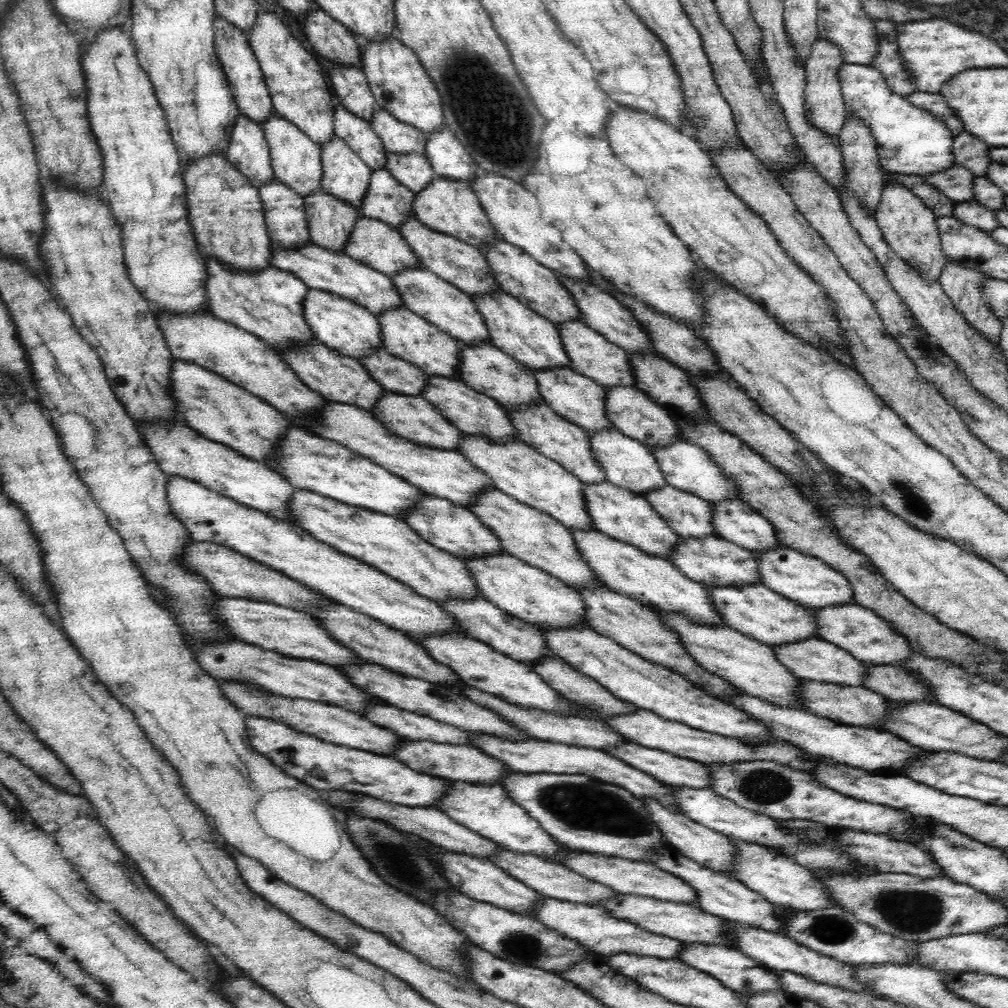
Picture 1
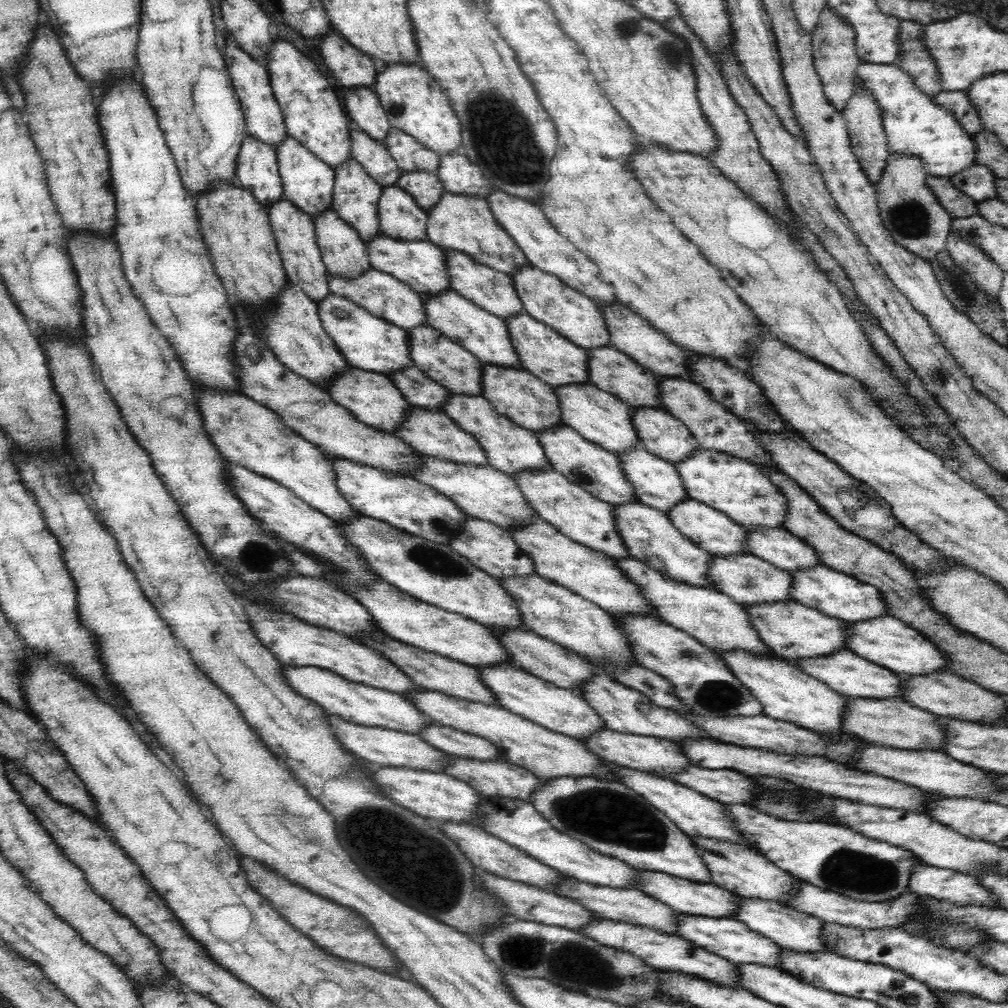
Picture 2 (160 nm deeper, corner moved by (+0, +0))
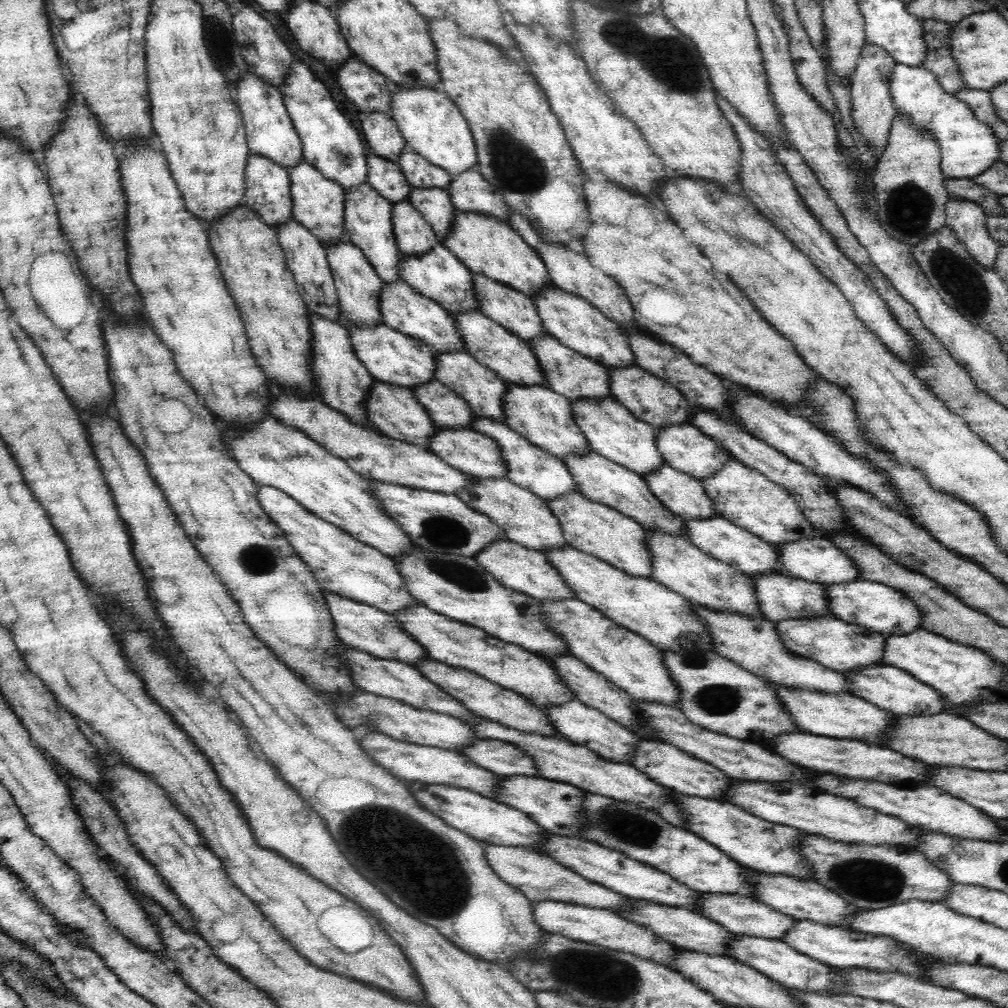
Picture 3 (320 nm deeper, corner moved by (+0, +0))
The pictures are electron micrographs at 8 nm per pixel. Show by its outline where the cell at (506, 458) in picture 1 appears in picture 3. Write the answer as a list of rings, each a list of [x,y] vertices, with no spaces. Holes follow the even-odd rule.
[[[568,493],[548,503],[556,518],[559,518],[567,544],[572,548],[598,558],[632,577],[652,579],[654,561],[649,551],[647,531],[635,519],[609,506],[592,502],[580,493]]]

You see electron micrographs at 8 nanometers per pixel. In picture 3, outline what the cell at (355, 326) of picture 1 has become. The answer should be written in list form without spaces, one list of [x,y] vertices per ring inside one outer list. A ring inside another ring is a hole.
[[[342,314],[338,324],[348,329],[356,357],[360,359],[368,372],[371,372],[376,381],[414,390],[417,386],[437,380],[435,378],[436,365],[438,364],[436,363],[437,354],[424,342],[393,330],[387,325],[378,326],[374,330],[355,328],[342,318]]]

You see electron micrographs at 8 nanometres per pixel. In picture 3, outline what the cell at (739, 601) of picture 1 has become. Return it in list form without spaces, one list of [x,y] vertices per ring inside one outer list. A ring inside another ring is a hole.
[[[834,616],[783,620],[777,630],[784,646],[794,654],[818,661],[839,673],[849,673],[874,665],[886,665],[883,659],[887,637],[872,629],[847,623]]]

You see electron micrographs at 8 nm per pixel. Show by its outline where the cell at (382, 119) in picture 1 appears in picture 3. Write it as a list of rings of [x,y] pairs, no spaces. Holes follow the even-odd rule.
[[[408,146],[403,150],[398,164],[413,189],[450,188],[450,173],[439,166],[431,165]]]

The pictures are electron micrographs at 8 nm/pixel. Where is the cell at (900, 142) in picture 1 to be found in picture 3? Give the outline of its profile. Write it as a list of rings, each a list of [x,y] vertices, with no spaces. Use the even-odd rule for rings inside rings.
[[[897,64],[890,78],[891,95],[897,112],[909,114],[911,122],[935,134],[941,152],[941,169],[948,179],[970,178],[982,174],[1000,156],[1000,141],[992,127],[976,118],[971,106],[950,94],[926,68]]]

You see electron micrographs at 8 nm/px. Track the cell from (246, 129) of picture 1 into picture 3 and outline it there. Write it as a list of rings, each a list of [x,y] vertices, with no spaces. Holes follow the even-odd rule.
[[[251,154],[245,168],[244,206],[254,211],[268,227],[278,229],[280,225],[293,218],[293,202],[291,195],[291,178],[287,169],[272,163],[264,157]]]

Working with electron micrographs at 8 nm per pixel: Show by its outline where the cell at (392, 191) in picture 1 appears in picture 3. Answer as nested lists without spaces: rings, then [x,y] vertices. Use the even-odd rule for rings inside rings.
[[[409,200],[393,205],[392,220],[397,246],[403,256],[419,257],[436,246],[432,227]]]

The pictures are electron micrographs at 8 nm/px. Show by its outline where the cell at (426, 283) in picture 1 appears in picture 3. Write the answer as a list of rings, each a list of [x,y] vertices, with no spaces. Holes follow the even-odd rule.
[[[466,312],[466,314],[458,314],[453,318],[458,323],[459,332],[463,334],[464,341],[466,341],[468,355],[494,371],[507,385],[549,388],[547,378],[540,368],[536,355],[520,338],[515,337],[508,330],[505,330],[481,313],[479,314],[479,312]]]

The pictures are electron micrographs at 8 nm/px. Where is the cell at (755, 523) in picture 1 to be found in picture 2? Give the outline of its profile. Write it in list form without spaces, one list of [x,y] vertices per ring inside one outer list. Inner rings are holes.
[[[747,529],[747,548],[753,556],[789,573],[824,566],[812,546],[786,529]]]

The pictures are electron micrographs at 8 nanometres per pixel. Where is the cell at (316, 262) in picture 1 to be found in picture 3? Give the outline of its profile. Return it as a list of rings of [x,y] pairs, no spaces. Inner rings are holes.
[[[383,284],[382,294],[380,294],[380,313],[384,317],[384,323],[389,328],[401,332],[402,334],[414,337],[424,342],[436,354],[468,354],[466,341],[463,334],[459,332],[460,327],[443,307],[435,301],[416,293],[408,284]]]

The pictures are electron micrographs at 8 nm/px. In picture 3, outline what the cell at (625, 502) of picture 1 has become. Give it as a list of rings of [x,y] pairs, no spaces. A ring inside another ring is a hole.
[[[647,531],[647,541],[654,567],[651,578],[670,590],[681,594],[690,603],[702,605],[720,613],[734,613],[746,617],[762,617],[755,582],[734,567],[711,558],[691,541],[682,537]]]

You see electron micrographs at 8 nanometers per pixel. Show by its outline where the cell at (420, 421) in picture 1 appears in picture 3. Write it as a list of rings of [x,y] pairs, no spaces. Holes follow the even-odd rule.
[[[440,430],[431,438],[430,451],[443,458],[456,470],[470,474],[476,479],[496,480],[509,479],[507,462],[504,460],[502,451],[497,442],[486,434],[470,430]]]

